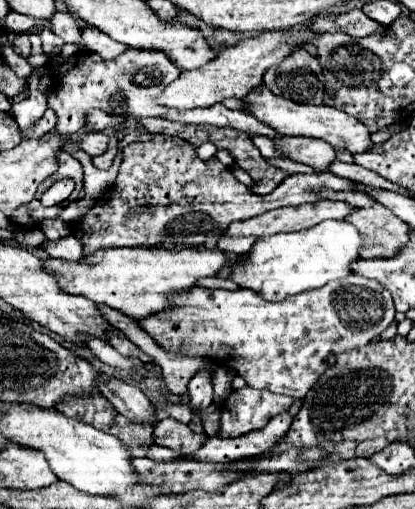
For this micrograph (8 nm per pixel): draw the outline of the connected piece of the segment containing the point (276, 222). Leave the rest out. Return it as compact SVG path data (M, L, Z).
M320 199L314 203L302 203L296 207L280 207L272 209L268 213L262 213L258 217L252 217L248 221L232 223L226 235L242 235L242 237L270 237L276 233L290 233L308 229L324 219L346 219L350 213L354 213L356 207L344 203L344 201L330 201Z

